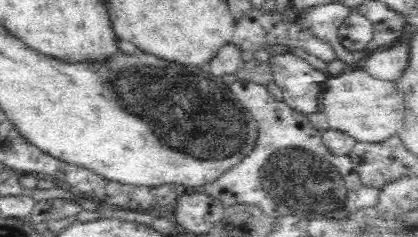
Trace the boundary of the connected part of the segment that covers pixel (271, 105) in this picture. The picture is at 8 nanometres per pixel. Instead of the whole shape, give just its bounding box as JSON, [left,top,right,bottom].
[201,80,379,221]

